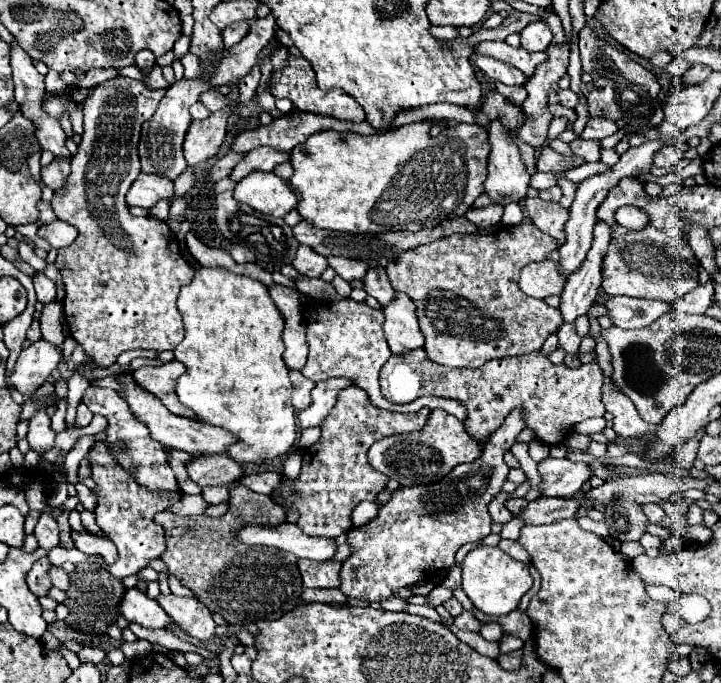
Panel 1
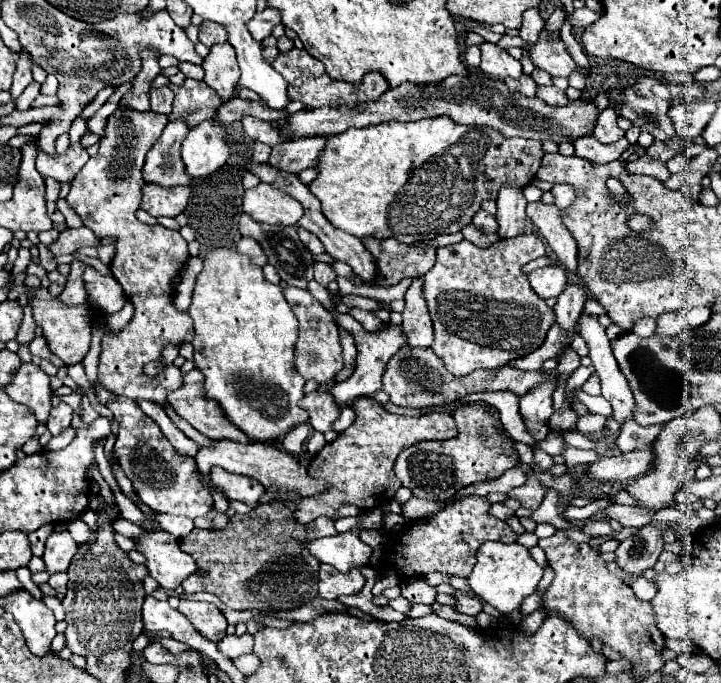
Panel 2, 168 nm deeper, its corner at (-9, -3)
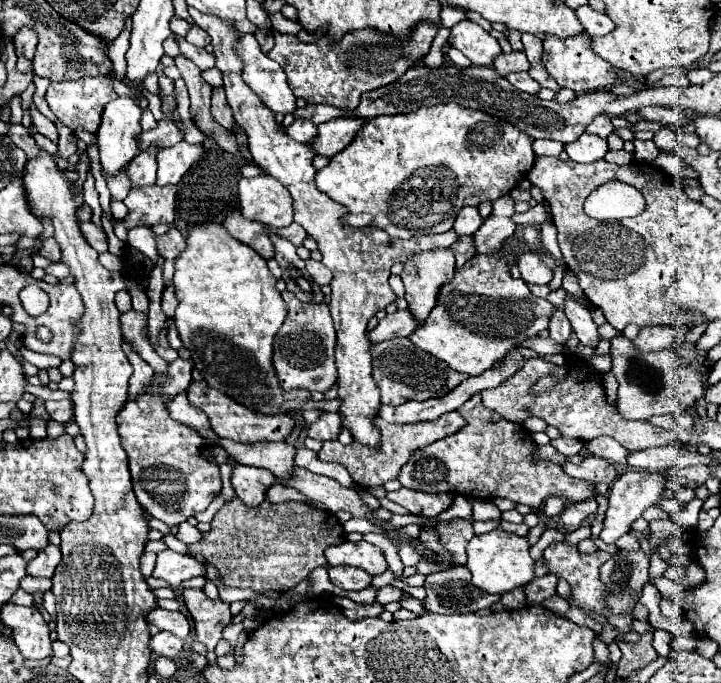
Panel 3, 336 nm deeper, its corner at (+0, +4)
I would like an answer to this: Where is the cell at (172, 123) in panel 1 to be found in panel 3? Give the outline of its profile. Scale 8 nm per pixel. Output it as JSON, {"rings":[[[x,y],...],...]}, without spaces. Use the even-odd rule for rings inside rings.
{"rings":[[[156,149],[142,151],[132,163],[128,165],[128,179],[130,187],[146,187],[156,181]]]}

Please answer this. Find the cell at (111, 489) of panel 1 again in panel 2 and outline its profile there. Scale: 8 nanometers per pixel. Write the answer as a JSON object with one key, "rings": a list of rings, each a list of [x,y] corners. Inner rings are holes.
{"rings":[[[145,530],[133,540],[135,548],[147,558],[149,576],[165,590],[175,590],[197,568],[195,560],[181,552],[177,538],[165,530]]]}

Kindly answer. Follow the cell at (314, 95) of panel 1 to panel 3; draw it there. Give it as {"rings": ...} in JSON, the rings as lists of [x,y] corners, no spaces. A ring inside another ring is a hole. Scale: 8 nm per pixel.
{"rings":[[[424,21],[424,25],[416,25],[412,41],[392,41],[392,37],[384,37],[384,33],[376,33],[372,27],[368,27],[346,33],[344,41],[324,41],[322,37],[314,43],[302,43],[296,35],[274,31],[272,35],[276,43],[268,57],[280,63],[296,97],[304,97],[308,103],[324,103],[344,111],[354,111],[362,93],[374,91],[400,79],[410,67],[416,65],[416,61],[422,61],[428,55],[438,29],[440,25],[428,25],[428,21]],[[358,61],[376,61],[378,73],[360,69]]]}

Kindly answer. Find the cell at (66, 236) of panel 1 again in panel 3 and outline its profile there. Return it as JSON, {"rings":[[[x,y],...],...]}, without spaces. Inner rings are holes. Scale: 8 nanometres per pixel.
{"rings":[[[90,221],[90,223],[82,223],[80,227],[82,227],[82,233],[84,233],[86,241],[88,241],[98,253],[108,251],[108,235],[106,235],[106,231],[104,231],[100,225],[96,225],[96,223]]]}

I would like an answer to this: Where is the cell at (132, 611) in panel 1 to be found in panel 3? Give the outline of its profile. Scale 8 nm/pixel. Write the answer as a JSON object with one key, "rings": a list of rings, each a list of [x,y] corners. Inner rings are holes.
{"rings":[[[162,607],[148,613],[148,623],[156,625],[162,631],[170,631],[180,639],[186,639],[190,633],[190,623],[180,611],[166,611]]]}

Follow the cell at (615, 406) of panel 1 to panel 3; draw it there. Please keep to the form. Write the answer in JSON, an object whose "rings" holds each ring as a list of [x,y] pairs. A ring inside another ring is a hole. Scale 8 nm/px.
{"rings":[[[566,299],[564,301],[564,313],[572,323],[572,331],[578,335],[582,345],[588,347],[596,347],[600,341],[600,335],[596,331],[596,323],[592,321],[590,309],[574,299]]]}

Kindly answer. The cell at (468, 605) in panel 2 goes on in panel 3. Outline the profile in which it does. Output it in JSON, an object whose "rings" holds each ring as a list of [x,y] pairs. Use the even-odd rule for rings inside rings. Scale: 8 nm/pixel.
{"rings":[[[452,567],[448,571],[430,573],[426,577],[424,589],[426,589],[426,597],[422,601],[424,609],[432,611],[432,613],[442,613],[442,615],[450,615],[450,613],[476,613],[478,609],[486,609],[492,603],[502,599],[502,597],[492,597],[492,593],[480,593],[480,589],[476,589],[476,585],[472,585],[470,573],[468,573],[466,567]]]}

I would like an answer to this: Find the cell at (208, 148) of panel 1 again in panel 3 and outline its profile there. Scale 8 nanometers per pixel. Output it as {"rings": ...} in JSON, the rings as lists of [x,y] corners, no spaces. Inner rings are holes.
{"rings":[[[180,141],[168,149],[160,149],[156,155],[158,163],[156,185],[164,187],[170,183],[178,183],[200,157],[202,157],[202,145],[188,145],[186,141]]]}

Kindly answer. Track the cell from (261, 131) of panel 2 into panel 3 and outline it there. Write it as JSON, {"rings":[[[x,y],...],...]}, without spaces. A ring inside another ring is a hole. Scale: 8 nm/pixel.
{"rings":[[[296,119],[290,127],[284,127],[284,131],[300,143],[310,143],[316,137],[316,125],[310,119]]]}

